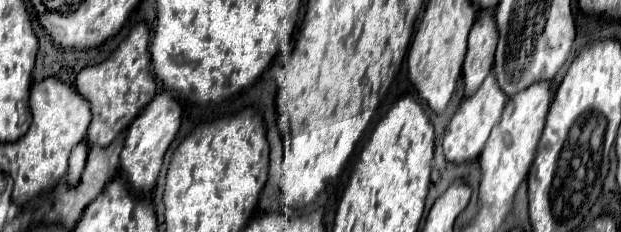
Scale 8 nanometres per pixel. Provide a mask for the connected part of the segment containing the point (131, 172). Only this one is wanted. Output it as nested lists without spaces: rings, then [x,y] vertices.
[[[167,92],[157,94],[155,100],[151,100],[151,104],[143,108],[143,112],[139,112],[139,116],[133,120],[133,124],[127,130],[125,146],[121,150],[121,170],[125,172],[125,178],[127,178],[127,184],[131,184],[129,186],[131,190],[139,194],[147,194],[155,188],[157,176],[163,166],[163,156],[169,144],[173,142],[179,126],[181,126],[181,106]]]

